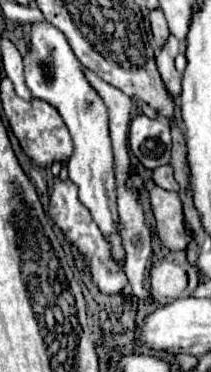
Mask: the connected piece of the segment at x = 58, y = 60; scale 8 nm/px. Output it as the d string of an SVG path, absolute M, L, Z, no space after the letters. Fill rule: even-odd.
M42 22L32 26L32 50L24 58L24 76L26 84L32 90L34 98L48 100L52 106L58 108L62 120L66 122L72 140L74 140L74 154L67 161L68 177L78 186L80 202L90 210L94 222L98 224L100 232L104 234L106 242L112 248L112 260L116 264L124 264L126 252L122 246L120 236L120 218L116 208L116 178L114 178L114 158L108 134L108 112L100 96L94 88L86 82L82 68L60 30L52 24Z

